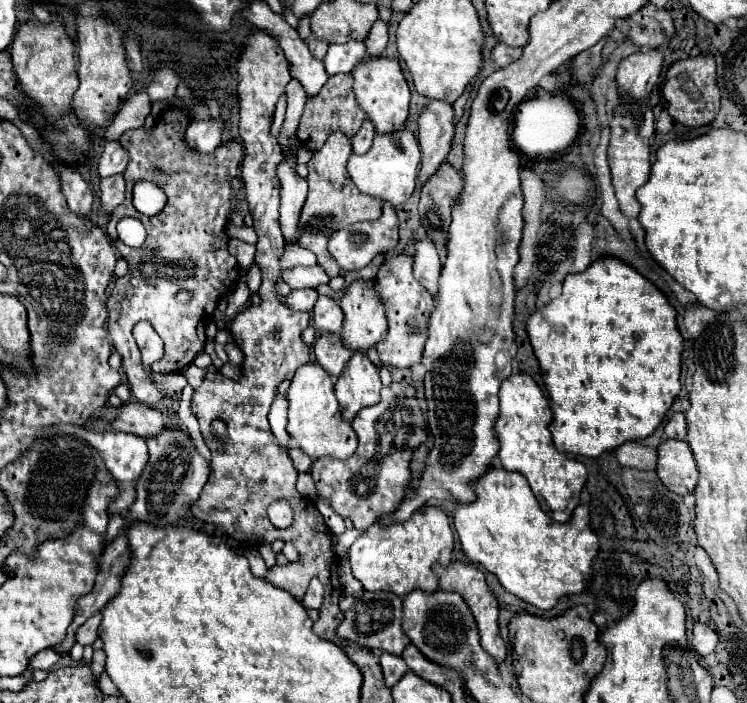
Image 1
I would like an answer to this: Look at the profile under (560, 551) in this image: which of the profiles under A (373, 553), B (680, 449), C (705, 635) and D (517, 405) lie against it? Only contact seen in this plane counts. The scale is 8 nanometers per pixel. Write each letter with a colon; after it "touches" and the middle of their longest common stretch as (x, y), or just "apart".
A: touches (451, 523)
B: apart
C: apart
D: touches (537, 496)

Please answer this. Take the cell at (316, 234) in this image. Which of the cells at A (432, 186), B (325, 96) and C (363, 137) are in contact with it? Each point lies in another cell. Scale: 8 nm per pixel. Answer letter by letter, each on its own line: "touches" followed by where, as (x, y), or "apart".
A: apart
B: touches (330, 134)
C: touches (351, 146)

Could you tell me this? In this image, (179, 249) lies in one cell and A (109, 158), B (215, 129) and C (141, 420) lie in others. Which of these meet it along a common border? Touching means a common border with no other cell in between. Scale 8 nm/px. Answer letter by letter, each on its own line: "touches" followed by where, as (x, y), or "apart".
A: touches (127, 154)
B: touches (195, 150)
C: touches (142, 403)

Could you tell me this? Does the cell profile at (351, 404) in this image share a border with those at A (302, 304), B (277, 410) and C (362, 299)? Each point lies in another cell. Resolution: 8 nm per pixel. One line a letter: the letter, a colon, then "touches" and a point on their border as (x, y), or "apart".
A: apart
B: apart
C: touches (359, 353)

